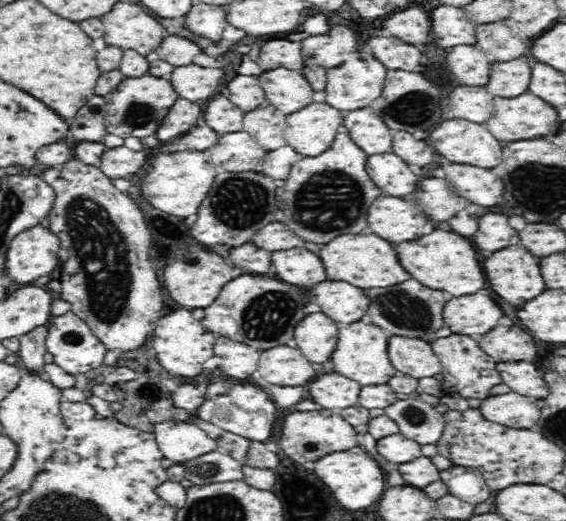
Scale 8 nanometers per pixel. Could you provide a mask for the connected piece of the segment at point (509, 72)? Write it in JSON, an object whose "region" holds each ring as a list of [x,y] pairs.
{"region":[[[521,59],[493,63],[486,88],[494,96],[517,97],[529,89],[531,73],[531,66]]]}

